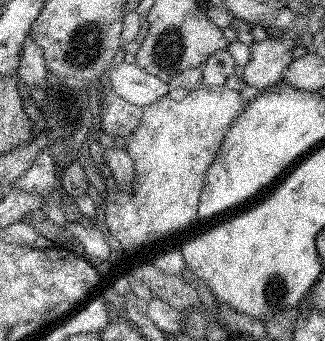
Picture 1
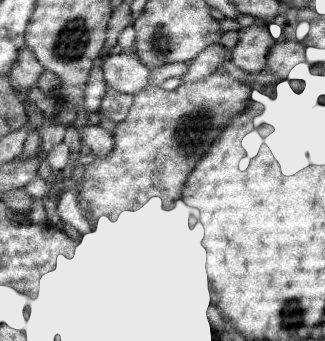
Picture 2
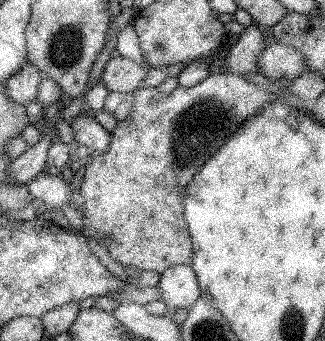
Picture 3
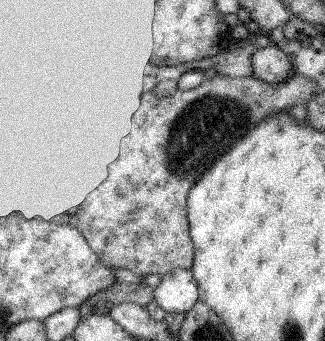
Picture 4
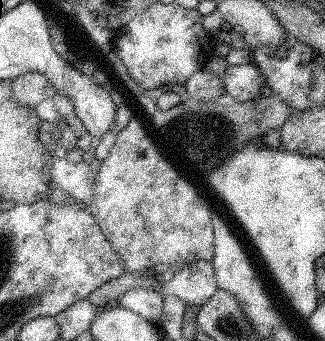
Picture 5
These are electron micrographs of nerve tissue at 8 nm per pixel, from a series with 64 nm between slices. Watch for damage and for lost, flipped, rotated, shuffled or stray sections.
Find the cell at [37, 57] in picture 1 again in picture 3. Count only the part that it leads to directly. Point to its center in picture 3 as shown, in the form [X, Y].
[24, 88]

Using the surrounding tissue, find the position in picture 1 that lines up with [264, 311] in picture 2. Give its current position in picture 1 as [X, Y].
[249, 293]

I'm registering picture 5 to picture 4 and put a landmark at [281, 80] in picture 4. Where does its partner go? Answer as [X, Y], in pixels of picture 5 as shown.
[259, 96]

